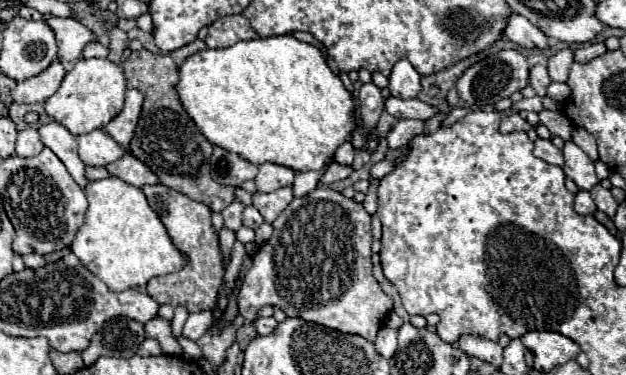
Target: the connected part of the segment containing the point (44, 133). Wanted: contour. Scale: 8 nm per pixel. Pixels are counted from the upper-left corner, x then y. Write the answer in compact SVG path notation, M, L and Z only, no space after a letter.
M48 122L38 126L38 134L44 146L48 146L68 168L70 176L80 188L86 188L88 180L84 176L84 162L78 158L78 140L58 122Z

